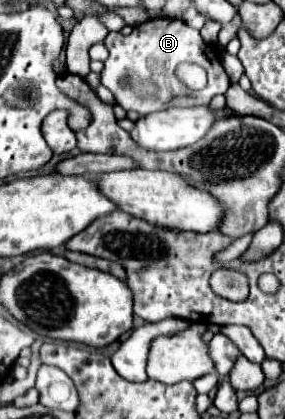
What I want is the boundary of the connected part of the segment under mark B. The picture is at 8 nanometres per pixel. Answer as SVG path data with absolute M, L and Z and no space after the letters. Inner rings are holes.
M151 19L151 21L145 21L137 27L133 27L133 31L129 35L109 33L103 43L109 49L109 57L105 59L105 67L101 71L101 83L113 93L115 103L121 105L125 111L137 111L141 115L147 115L147 113L153 113L159 109L169 109L169 107L207 105L215 95L225 93L231 85L231 81L221 65L217 47L205 43L203 37L199 35L199 31L189 27L181 19ZM181 63L195 63L207 71L209 79L201 91L193 91L177 79L175 69ZM119 69L129 69L131 87L119 87ZM145 81L149 81L157 87L155 93L149 97L135 91Z

